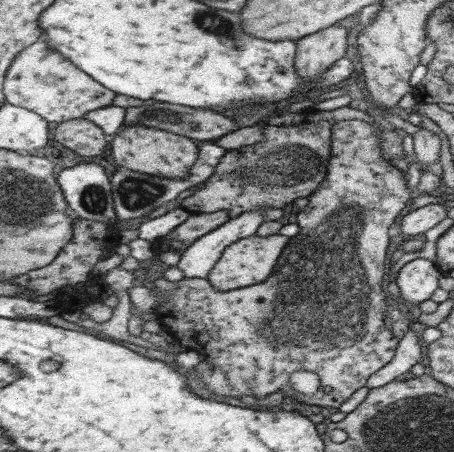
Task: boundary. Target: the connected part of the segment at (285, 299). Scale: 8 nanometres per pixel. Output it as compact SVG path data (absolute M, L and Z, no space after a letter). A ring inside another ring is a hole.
M347 120L335 123L332 127L330 140L330 156L327 163L327 175L321 182L321 186L308 196L309 204L301 209L301 213L297 217L295 224L299 225L300 232L297 236L289 238L289 242L285 244L281 256L277 259L277 264L273 268L270 277L267 280L255 286L247 288L239 288L229 292L219 292L210 280L210 278L183 278L180 281L171 282L164 277L157 278L153 283L155 289L163 295L163 302L157 308L156 315L163 328L170 330L176 336L176 340L187 346L189 350L195 350L202 357L201 364L190 370L194 377L203 381L205 386L212 391L212 394L219 394L219 398L223 396L233 396L241 398L243 395L253 395L255 398L263 400L272 392L282 392L283 396L291 396L294 400L315 404L327 408L338 408L359 388L366 386L368 378L384 365L388 364L396 352L396 346L399 344L399 338L395 336L384 325L383 308L387 305L394 305L396 301L389 294L388 285L381 286L383 276L385 276L385 258L387 247L389 246L389 228L395 222L397 216L407 200L411 198L411 193L407 189L408 177L397 169L394 163L384 159L384 152L380 146L378 130L374 129L372 124L363 120ZM299 370L307 370L307 372L315 372L319 376L319 389L313 395L303 395L303 393L295 392L295 389L289 385L289 378L293 372Z

